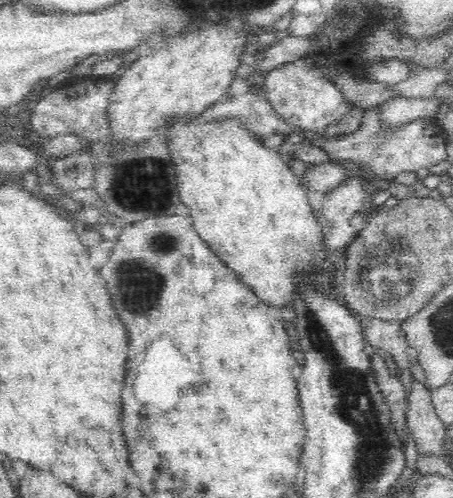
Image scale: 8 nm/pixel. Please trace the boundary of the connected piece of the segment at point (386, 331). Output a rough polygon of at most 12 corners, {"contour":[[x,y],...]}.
{"contour":[[362,316],[365,341],[401,371],[417,363],[402,321]]}

